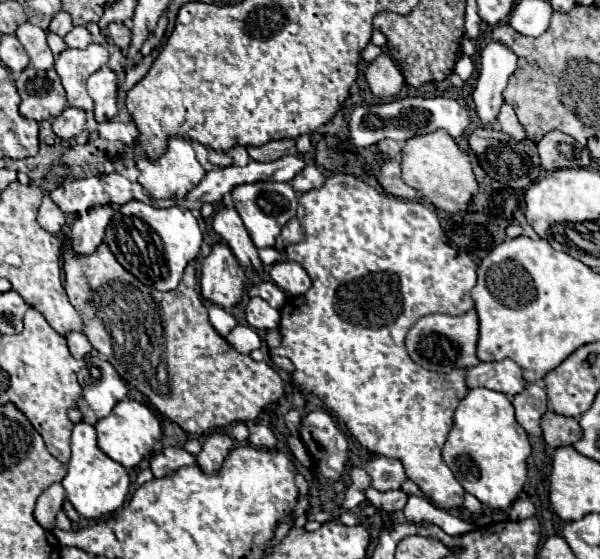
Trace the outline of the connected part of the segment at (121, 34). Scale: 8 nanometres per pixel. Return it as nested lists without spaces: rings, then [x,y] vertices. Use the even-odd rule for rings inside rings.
[[[118,22],[110,24],[110,26],[108,26],[108,34],[110,34],[110,38],[114,40],[114,44],[116,44],[118,48],[128,48],[130,38],[132,38],[132,32],[130,32],[124,24],[118,24]]]

